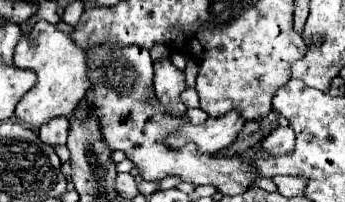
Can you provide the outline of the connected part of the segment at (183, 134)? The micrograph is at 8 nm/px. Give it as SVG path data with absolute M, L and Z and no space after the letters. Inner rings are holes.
M228 112L228 116L208 118L200 126L188 122L182 128L178 128L178 132L170 134L166 142L172 148L180 148L188 142L194 142L200 152L218 152L222 148L228 148L238 138L244 124L246 120L242 120L238 112Z

